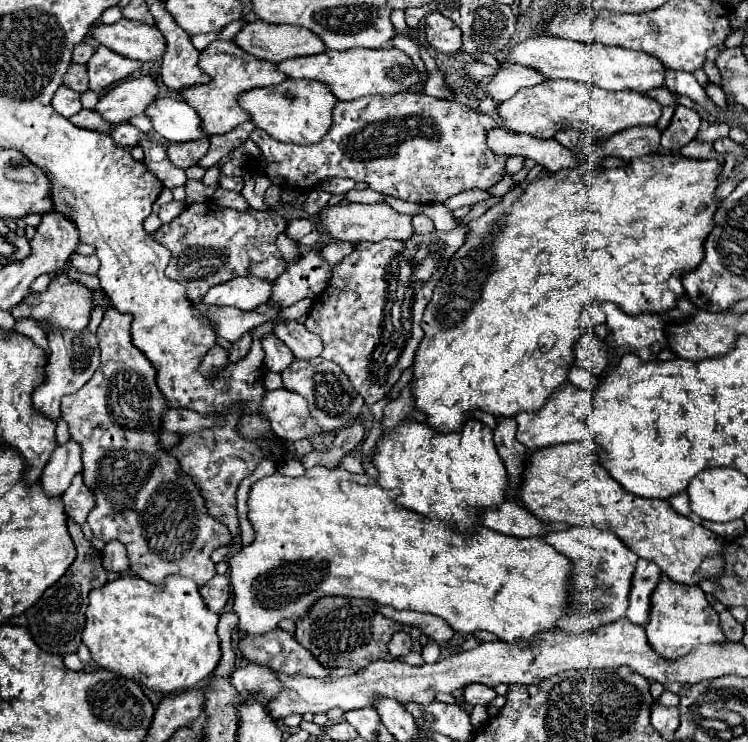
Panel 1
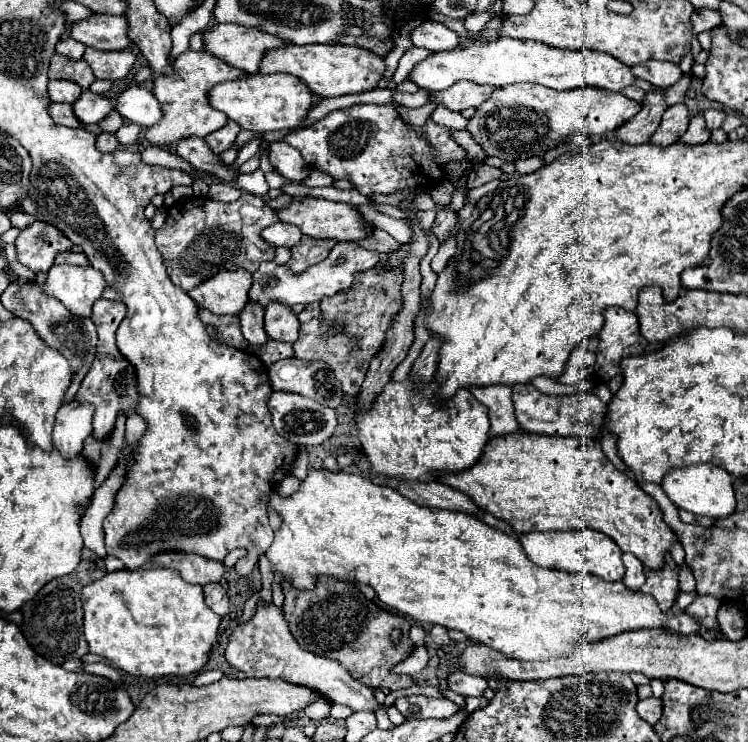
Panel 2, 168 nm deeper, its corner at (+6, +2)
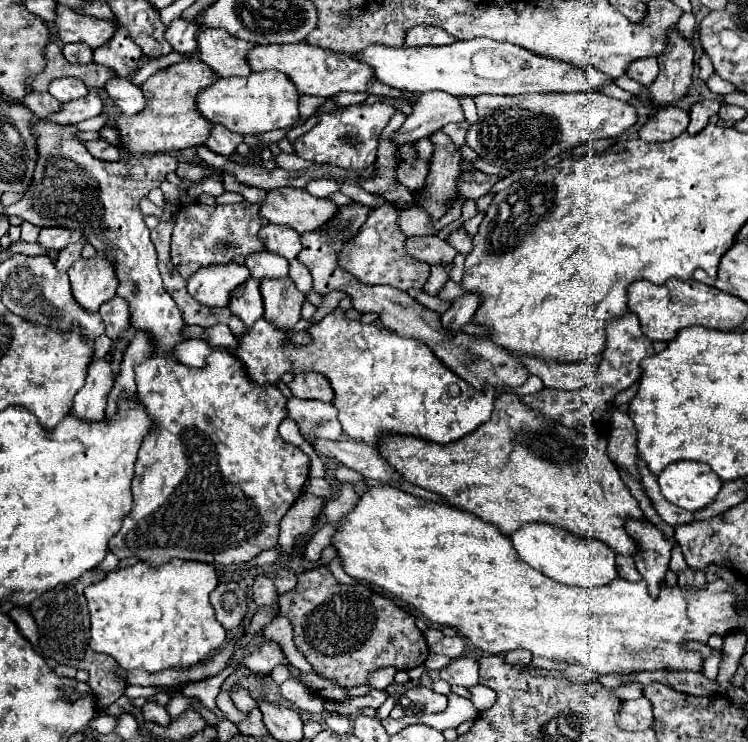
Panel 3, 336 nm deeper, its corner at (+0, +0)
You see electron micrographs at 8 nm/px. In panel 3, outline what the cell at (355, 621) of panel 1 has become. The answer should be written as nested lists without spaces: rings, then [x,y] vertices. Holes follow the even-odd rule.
[[[324,565],[298,575],[298,585],[290,593],[280,597],[280,615],[290,619],[294,627],[294,643],[312,663],[312,667],[322,677],[336,681],[342,687],[364,685],[368,681],[368,675],[380,667],[390,665],[396,669],[414,669],[422,665],[428,657],[426,639],[416,627],[416,619],[410,613],[406,613],[392,599],[372,591],[366,585],[336,583],[334,575]]]

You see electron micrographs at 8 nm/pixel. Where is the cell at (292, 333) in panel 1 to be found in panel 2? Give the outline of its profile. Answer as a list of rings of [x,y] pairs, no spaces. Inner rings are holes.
[[[270,305],[266,309],[266,319],[264,319],[264,329],[274,341],[286,341],[294,343],[298,339],[298,329],[300,321],[292,313],[290,307],[286,305]]]

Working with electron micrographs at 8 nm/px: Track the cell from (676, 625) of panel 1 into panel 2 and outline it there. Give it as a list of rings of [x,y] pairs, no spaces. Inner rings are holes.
[[[666,557],[666,569],[662,569],[662,573],[654,573],[652,569],[646,569],[646,583],[642,585],[642,593],[652,595],[662,611],[674,609],[676,607],[676,599],[680,595],[680,587],[678,587],[678,573],[680,567],[674,563],[672,557]]]

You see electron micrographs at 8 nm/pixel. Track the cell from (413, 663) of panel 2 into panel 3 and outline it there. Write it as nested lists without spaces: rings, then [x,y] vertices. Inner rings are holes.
[[[382,667],[382,669],[376,669],[374,673],[370,673],[368,677],[368,687],[370,689],[386,689],[392,679],[396,675],[396,669],[394,667]]]

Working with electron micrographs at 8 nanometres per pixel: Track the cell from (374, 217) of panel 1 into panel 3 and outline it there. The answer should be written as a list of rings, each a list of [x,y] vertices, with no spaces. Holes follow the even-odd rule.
[[[274,189],[266,193],[260,205],[260,217],[268,223],[286,225],[294,231],[308,233],[332,217],[336,205],[330,199],[312,197],[306,189]]]

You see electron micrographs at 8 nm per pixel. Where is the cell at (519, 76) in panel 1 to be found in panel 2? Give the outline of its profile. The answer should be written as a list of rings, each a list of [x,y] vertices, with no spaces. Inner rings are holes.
[[[458,81],[450,89],[432,93],[432,101],[442,103],[452,111],[464,111],[468,107],[480,107],[494,93],[494,89],[496,87],[490,87],[490,85],[476,85],[470,81]]]

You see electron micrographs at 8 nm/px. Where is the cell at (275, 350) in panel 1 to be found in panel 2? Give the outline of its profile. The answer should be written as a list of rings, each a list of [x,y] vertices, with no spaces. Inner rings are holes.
[[[248,305],[238,317],[242,325],[242,335],[252,347],[262,347],[266,345],[266,341],[270,341],[264,331],[264,309],[254,309]]]

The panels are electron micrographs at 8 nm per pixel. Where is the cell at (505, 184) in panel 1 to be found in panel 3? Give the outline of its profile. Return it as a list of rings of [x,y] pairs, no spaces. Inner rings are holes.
[[[434,235],[434,237],[410,237],[408,253],[412,253],[414,257],[420,257],[422,261],[426,261],[430,265],[446,267],[452,263],[456,249]]]

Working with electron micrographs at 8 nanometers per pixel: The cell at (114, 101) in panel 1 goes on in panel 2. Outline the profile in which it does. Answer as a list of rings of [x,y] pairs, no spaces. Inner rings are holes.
[[[82,91],[82,97],[74,103],[74,113],[84,125],[100,123],[110,111],[116,109],[116,99],[110,95],[94,95],[90,91]]]

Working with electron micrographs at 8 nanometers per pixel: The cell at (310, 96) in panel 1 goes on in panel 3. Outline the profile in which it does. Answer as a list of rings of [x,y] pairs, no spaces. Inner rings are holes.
[[[278,71],[250,73],[248,77],[218,79],[210,87],[202,89],[196,97],[198,113],[210,123],[224,125],[240,135],[260,135],[272,129],[286,129],[298,119],[298,91],[292,81]]]

